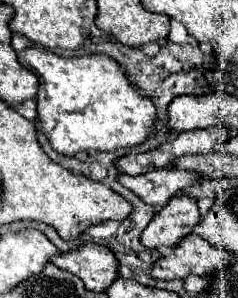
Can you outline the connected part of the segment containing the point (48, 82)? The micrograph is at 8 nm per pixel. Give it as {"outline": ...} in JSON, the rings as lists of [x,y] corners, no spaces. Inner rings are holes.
{"outline":[[[28,47],[18,51],[18,61],[40,75],[36,93],[40,131],[58,153],[114,151],[134,147],[150,135],[156,121],[156,107],[126,79],[112,57],[94,53],[66,59],[48,49]]]}

